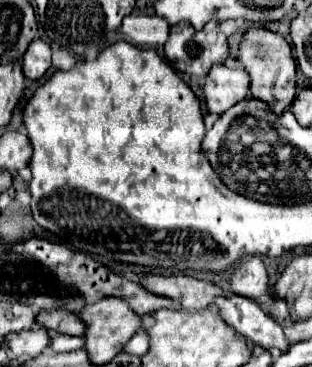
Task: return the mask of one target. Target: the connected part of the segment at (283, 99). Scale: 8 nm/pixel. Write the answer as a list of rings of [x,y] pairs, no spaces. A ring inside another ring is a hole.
[[[264,28],[248,30],[238,50],[238,62],[252,76],[250,90],[254,98],[266,102],[278,116],[284,114],[290,108],[292,100],[296,98],[296,62],[292,58],[290,44],[284,40],[284,36]]]

